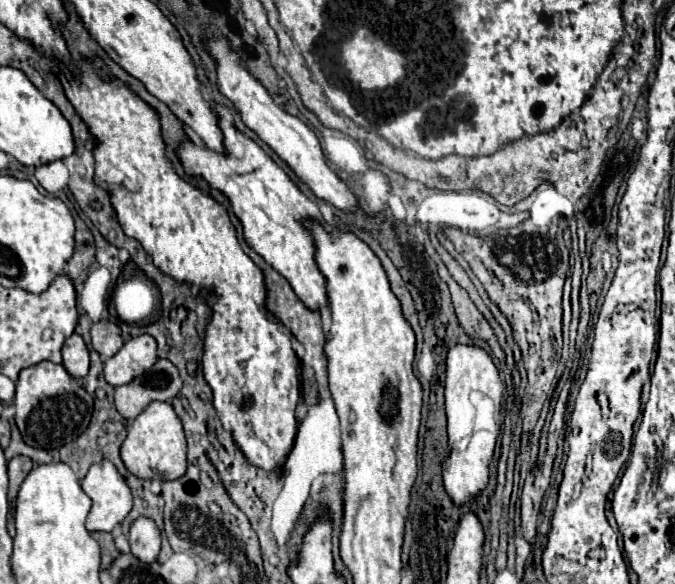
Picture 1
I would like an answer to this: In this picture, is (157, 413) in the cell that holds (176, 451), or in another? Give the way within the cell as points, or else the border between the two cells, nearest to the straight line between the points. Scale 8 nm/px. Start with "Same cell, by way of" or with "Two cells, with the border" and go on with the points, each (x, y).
Same cell, by way of (176, 446)

